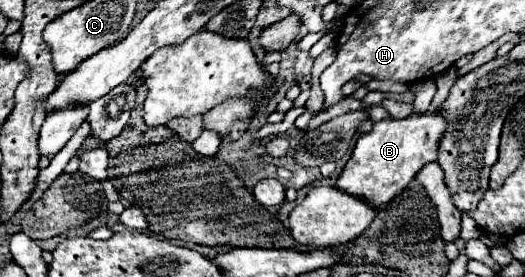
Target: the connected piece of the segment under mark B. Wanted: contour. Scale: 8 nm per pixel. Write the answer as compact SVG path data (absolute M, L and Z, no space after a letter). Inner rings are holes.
M411 113L403 119L383 119L373 123L369 133L359 135L351 159L343 167L337 187L349 195L369 201L373 207L381 207L403 191L419 169L437 159L439 141L447 131L445 115L435 113Z

